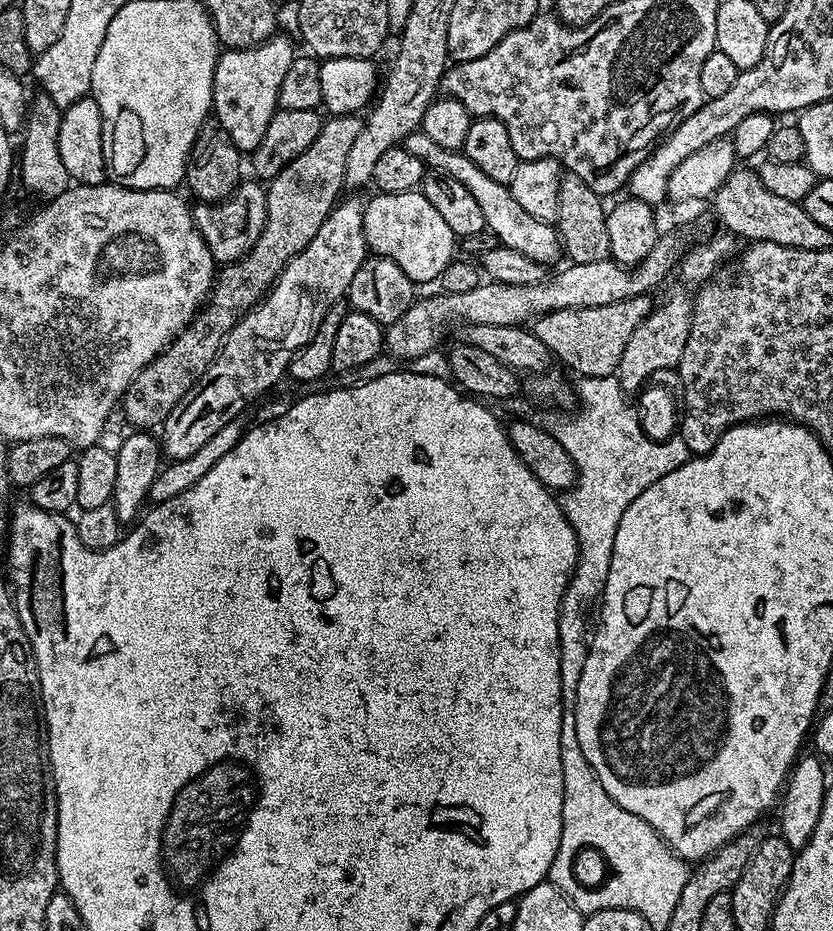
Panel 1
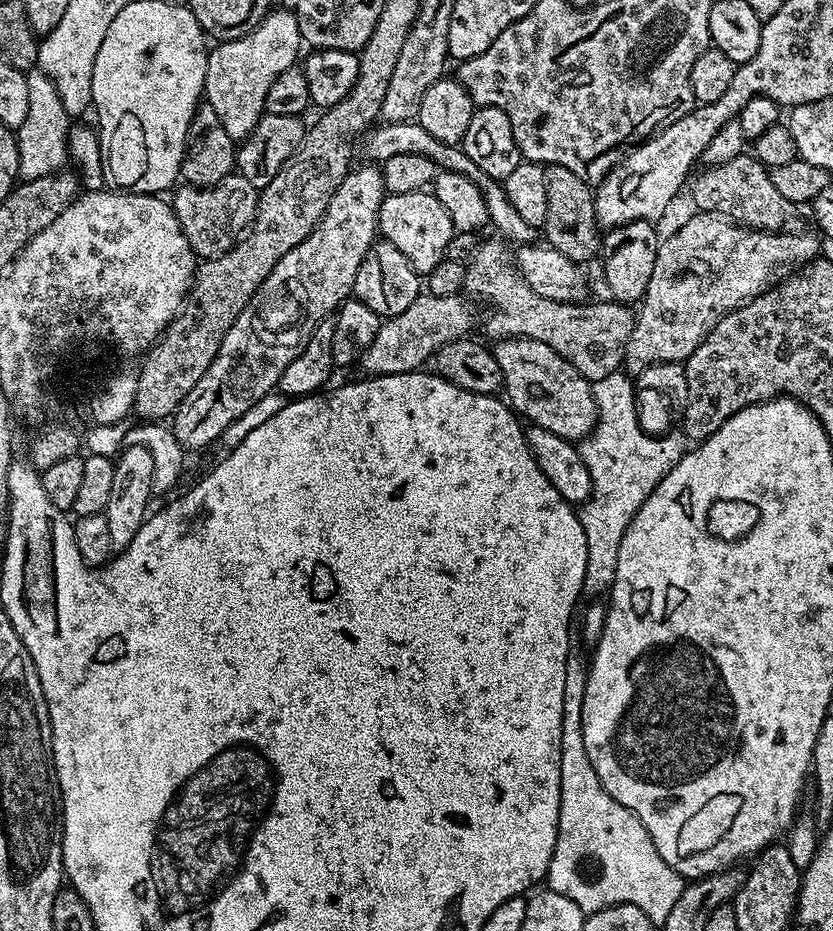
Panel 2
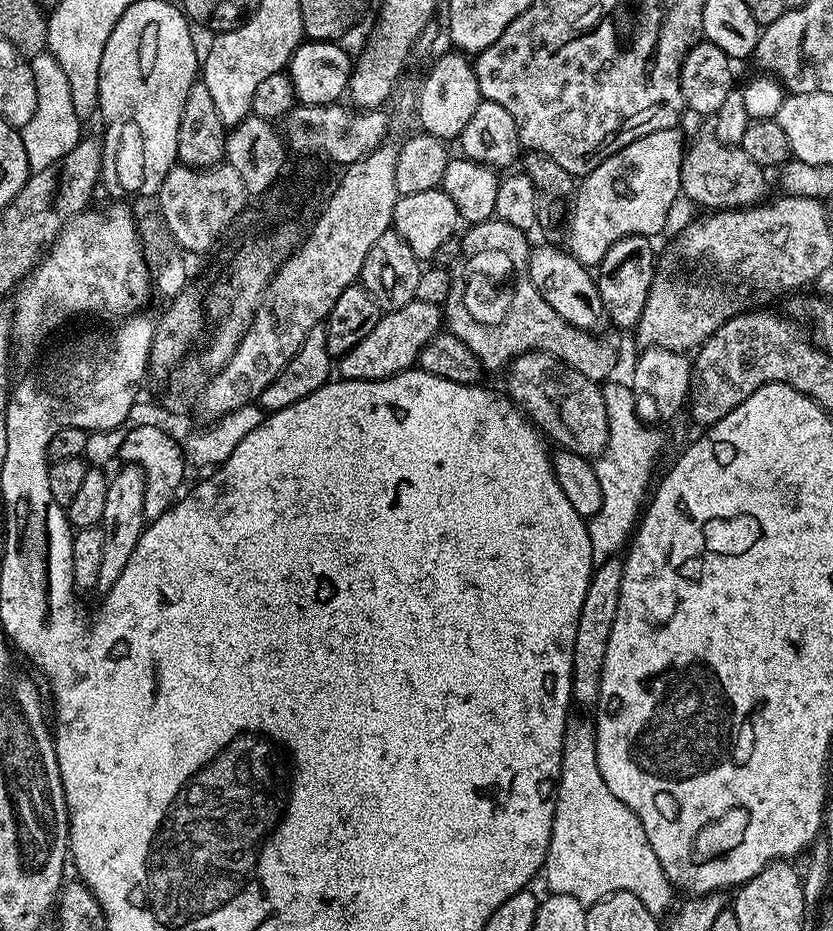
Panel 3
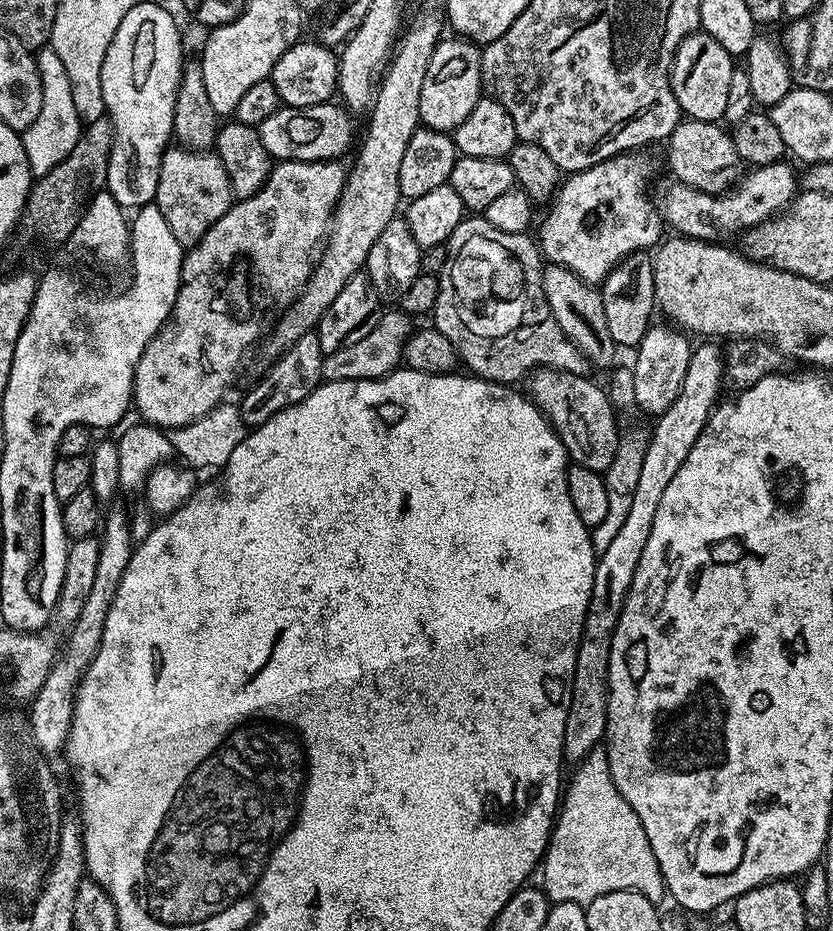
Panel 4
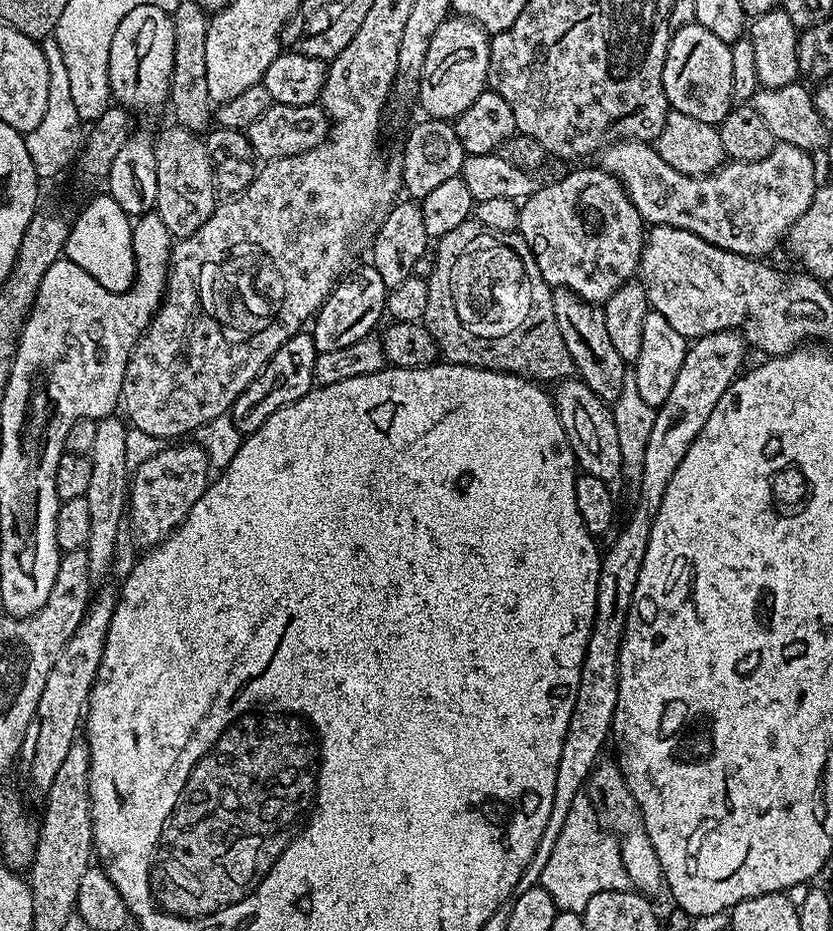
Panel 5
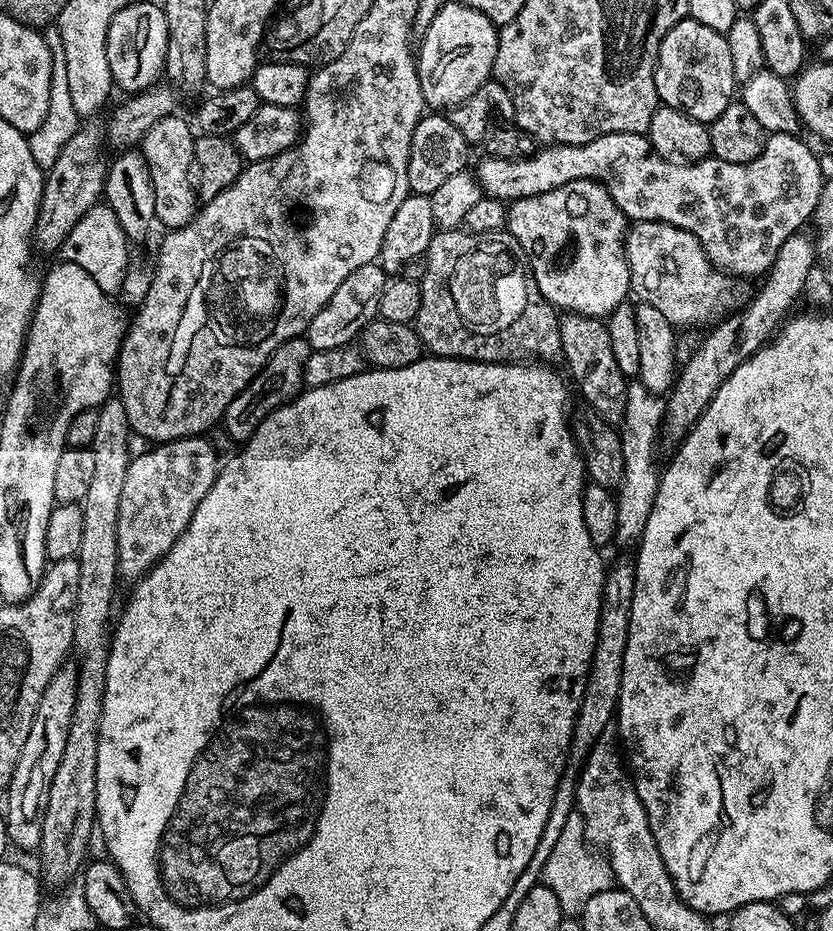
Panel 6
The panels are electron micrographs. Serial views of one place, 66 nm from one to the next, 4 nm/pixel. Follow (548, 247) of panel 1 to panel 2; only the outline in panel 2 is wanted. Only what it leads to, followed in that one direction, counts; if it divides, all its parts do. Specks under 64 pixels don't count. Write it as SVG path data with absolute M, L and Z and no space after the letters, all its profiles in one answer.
M415 119L398 121L393 124L381 123L379 126L373 127L363 137L363 144L365 152L372 159L369 161L372 162L389 160L394 154L422 154L424 158L430 158L436 164L437 169L462 174L466 178L470 178L476 183L478 190L482 190L482 194L486 198L491 227L493 229L496 227L501 232L497 232L501 237L507 238L509 241L516 240L517 245L527 244L537 239L537 229L531 228L526 222L522 222L522 217L518 215L518 210L514 210L514 206L510 206L510 198L506 198L504 185L501 181L482 174L482 170L478 170L478 165L470 158L466 158L463 147L438 142L438 138L433 138L428 131L422 130L422 126Z

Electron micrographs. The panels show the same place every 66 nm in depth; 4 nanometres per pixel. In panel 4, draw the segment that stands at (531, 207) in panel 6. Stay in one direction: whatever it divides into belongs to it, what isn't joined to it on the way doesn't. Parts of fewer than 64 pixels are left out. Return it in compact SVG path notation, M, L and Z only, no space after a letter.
M640 154L612 156L586 170L571 173L557 188L546 211L548 213L540 224L540 236L538 235L538 247L543 259L548 264L561 264L563 268L569 268L578 274L578 278L593 286L603 284L612 269L631 252L655 249L662 240L662 217L656 211L650 195L650 184L648 188L648 164Z

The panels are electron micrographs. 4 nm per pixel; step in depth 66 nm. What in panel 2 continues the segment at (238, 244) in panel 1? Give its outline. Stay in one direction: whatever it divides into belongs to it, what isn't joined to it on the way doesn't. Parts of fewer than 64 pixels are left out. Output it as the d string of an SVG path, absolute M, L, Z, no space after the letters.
M231 174L211 188L199 188L190 183L185 183L183 187L177 187L171 193L170 203L197 257L211 258L226 254L256 219L260 193L257 188L250 186L250 182L246 182L244 176Z

